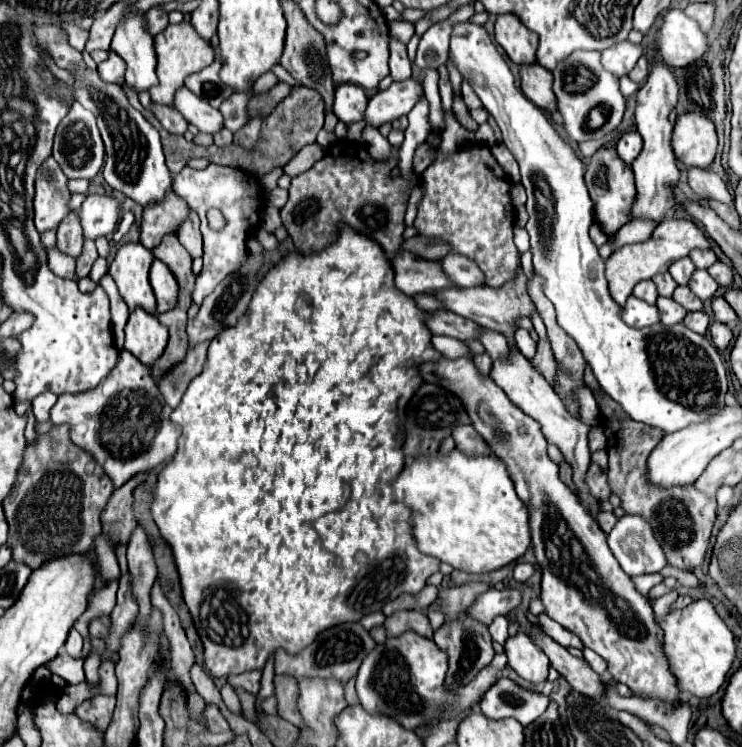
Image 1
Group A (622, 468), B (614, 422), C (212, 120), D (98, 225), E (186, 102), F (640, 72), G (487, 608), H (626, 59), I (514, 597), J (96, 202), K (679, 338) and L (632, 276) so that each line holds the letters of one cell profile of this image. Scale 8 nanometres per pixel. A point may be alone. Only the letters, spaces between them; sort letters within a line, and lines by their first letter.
A B
C E
D J
F
G I
H
K
L

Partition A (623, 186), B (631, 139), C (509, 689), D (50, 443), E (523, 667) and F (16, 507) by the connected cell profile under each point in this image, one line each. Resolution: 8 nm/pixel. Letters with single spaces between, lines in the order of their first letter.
A
B
C
D F
E

